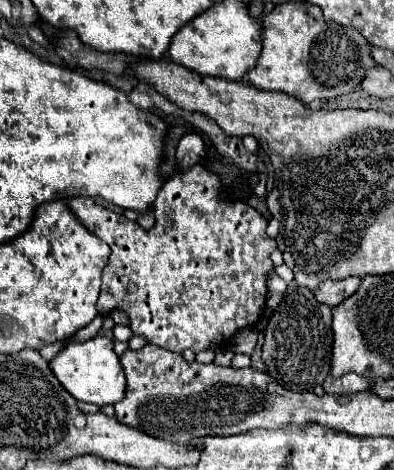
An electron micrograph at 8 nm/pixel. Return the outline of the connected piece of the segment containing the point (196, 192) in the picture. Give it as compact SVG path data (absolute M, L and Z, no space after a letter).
M203 165L175 173L165 182L155 200L155 225L151 229L143 229L137 221L125 219L123 215L97 205L89 197L69 199L69 207L77 219L111 247L109 263L101 273L103 283L97 311L101 315L107 315L113 309L125 311L133 335L141 335L149 343L167 347L175 353L181 353L183 349L199 353L211 345L227 345L239 329L255 325L265 309L265 281L273 269L269 255L277 247L275 239L265 233L267 221L253 207L217 199L217 177Z

